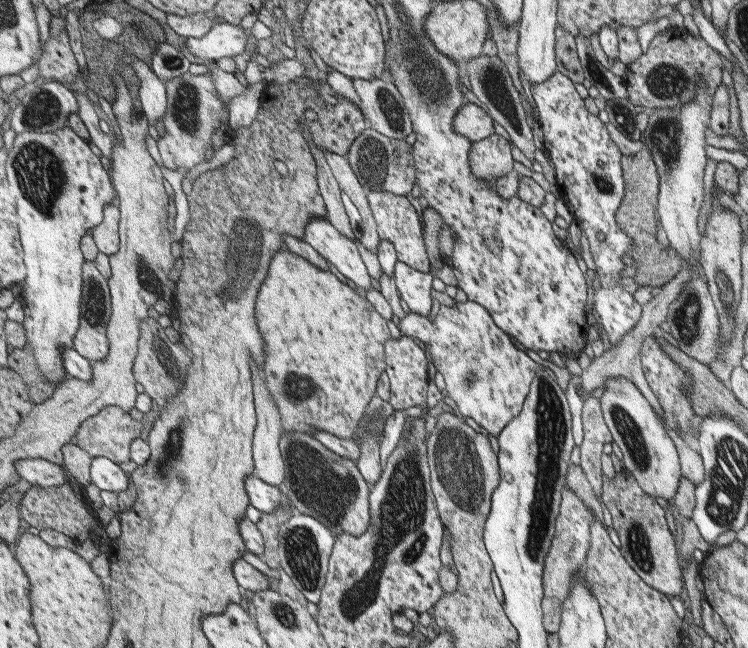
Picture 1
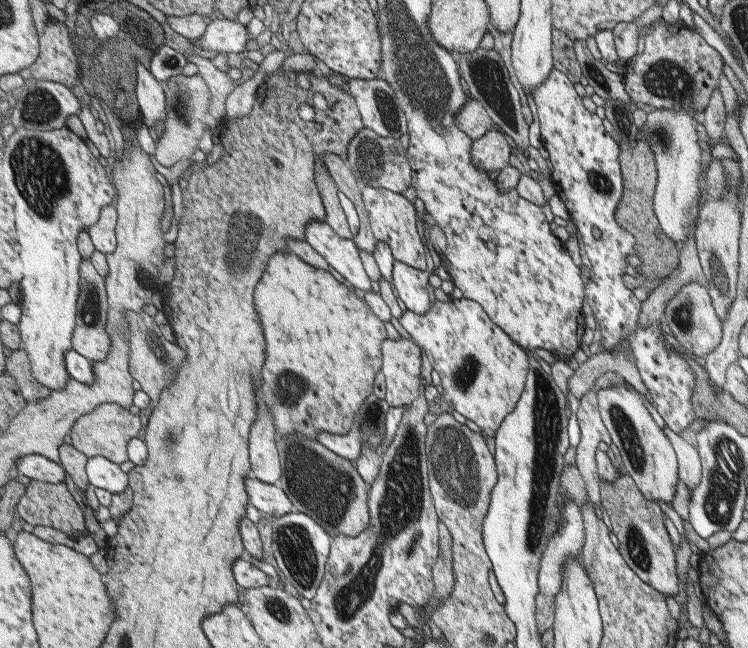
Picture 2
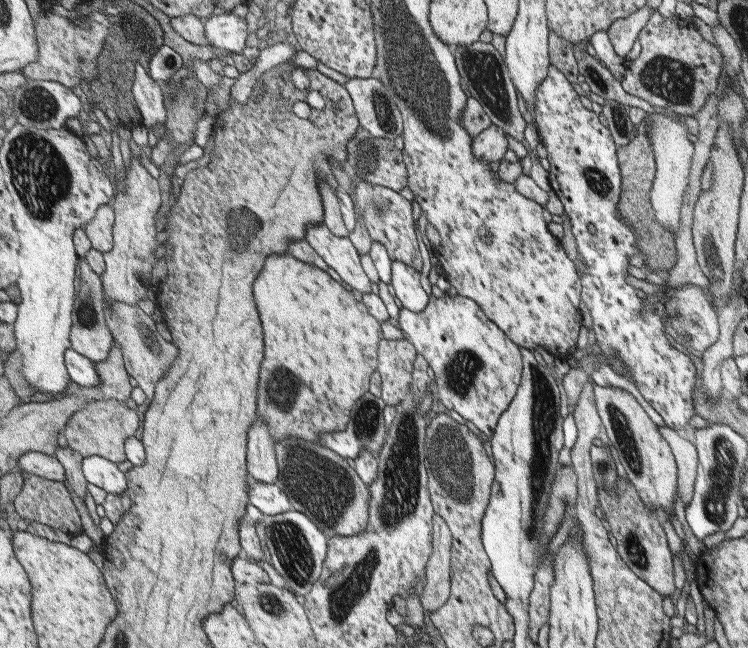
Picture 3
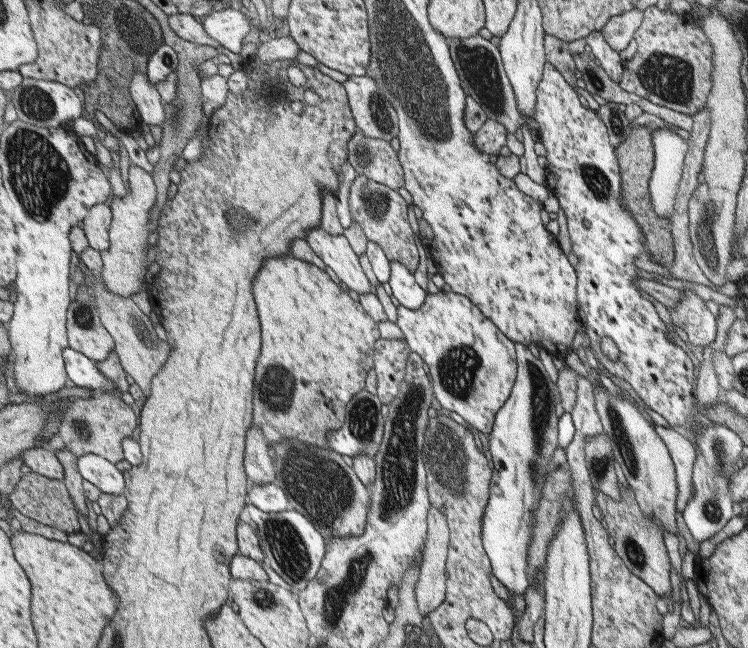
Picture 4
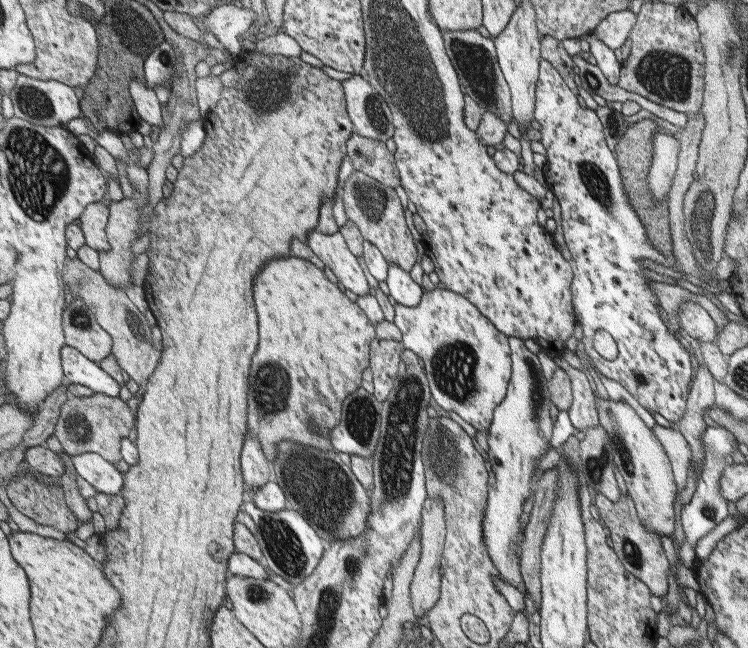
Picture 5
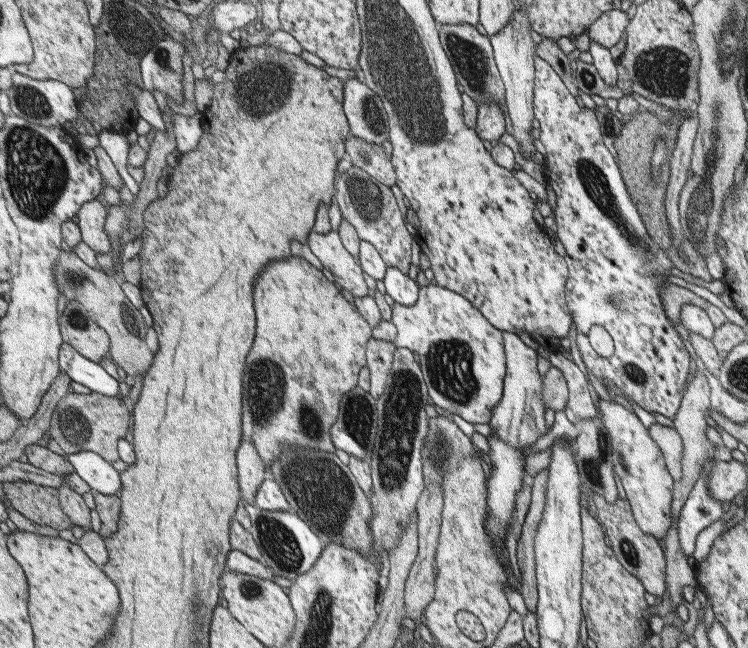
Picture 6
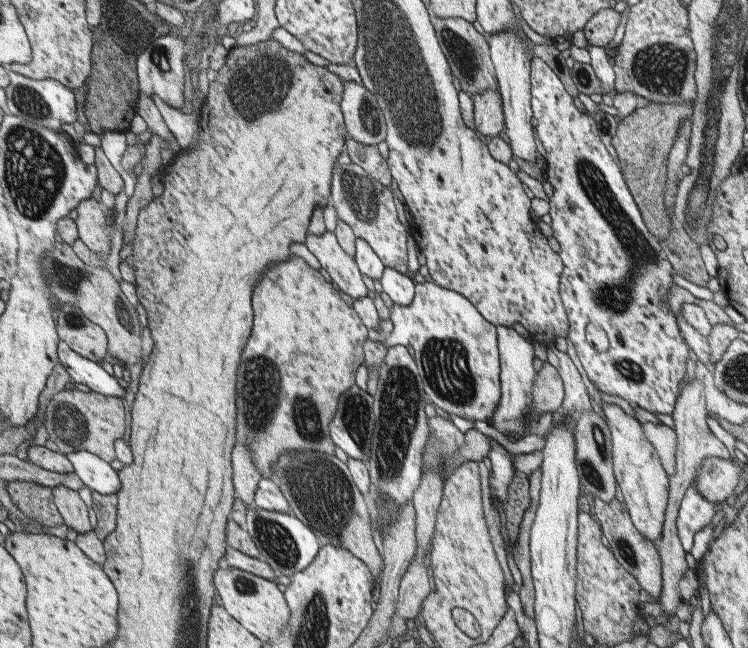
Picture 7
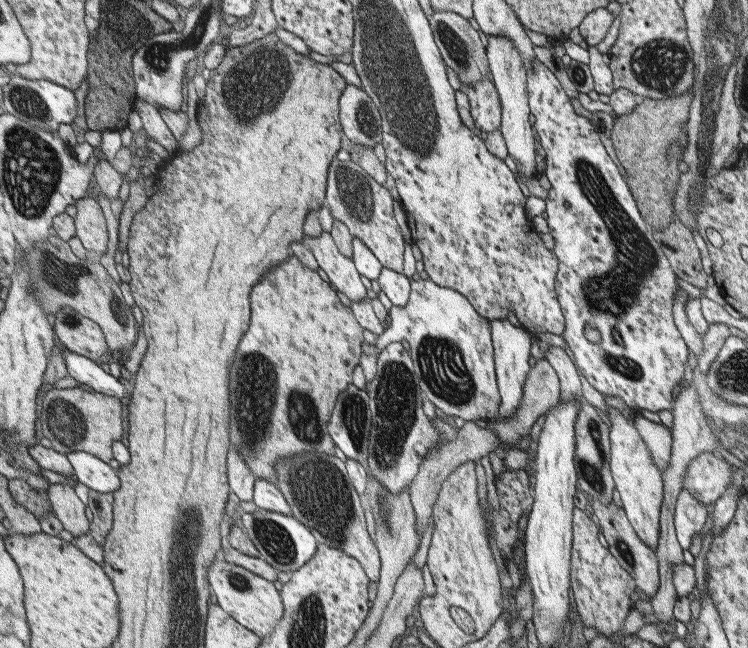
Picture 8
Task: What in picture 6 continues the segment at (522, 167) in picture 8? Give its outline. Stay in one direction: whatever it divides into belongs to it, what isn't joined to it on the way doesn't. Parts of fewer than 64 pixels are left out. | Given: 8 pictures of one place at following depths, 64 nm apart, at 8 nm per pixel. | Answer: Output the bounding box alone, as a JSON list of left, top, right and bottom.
[488,10,535,157]

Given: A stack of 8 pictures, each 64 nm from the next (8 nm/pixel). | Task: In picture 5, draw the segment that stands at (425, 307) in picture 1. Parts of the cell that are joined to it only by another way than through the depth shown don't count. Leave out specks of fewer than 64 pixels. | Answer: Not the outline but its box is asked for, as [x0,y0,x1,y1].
[384,264,423,307]

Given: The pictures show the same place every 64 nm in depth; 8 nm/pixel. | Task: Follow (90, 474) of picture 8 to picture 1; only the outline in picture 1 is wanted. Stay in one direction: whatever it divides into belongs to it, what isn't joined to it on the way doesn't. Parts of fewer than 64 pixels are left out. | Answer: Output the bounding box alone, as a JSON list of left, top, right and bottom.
[90,457,131,492]

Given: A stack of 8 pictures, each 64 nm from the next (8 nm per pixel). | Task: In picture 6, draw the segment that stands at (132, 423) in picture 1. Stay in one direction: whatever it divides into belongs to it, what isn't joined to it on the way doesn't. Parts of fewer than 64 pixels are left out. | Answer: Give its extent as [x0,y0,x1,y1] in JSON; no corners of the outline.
[50,392,131,463]

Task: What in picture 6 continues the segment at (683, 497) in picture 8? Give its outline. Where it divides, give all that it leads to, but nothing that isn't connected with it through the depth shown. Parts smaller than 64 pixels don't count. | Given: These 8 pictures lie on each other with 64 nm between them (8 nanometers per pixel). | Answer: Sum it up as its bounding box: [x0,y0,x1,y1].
[678,458,723,558]

